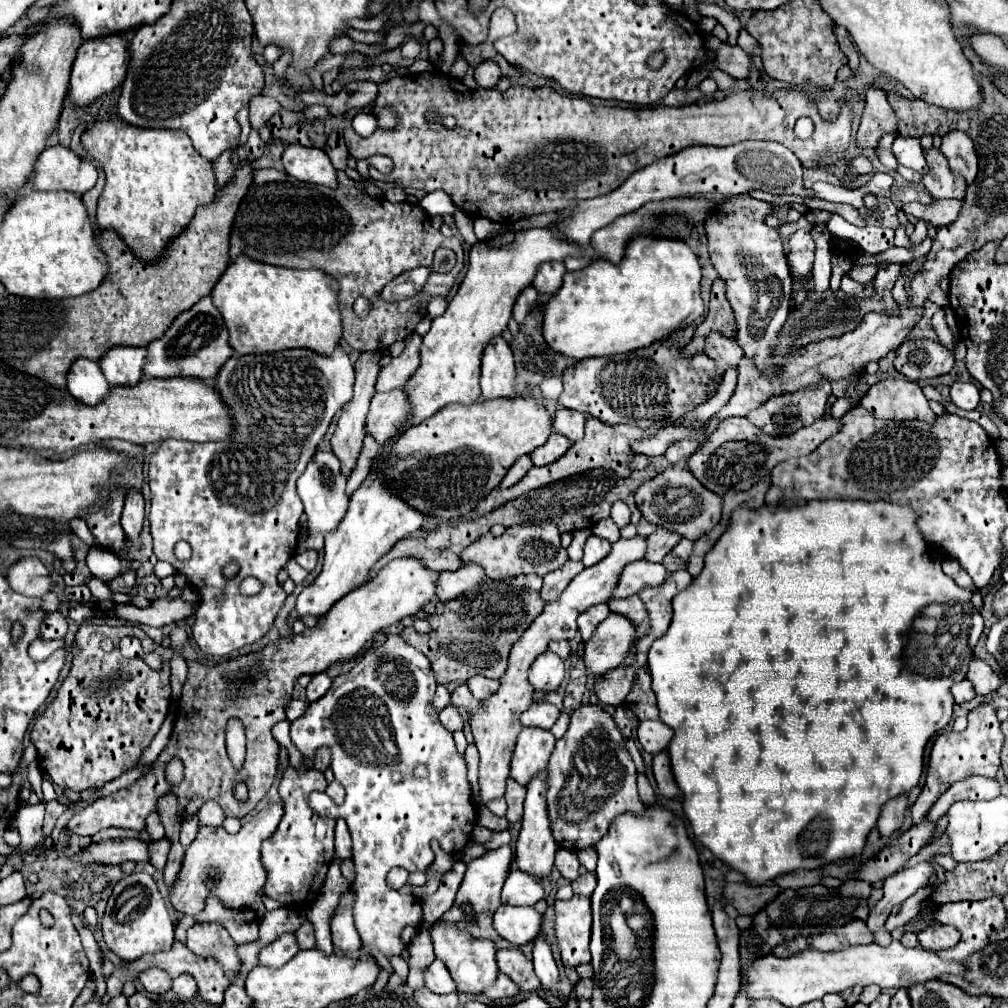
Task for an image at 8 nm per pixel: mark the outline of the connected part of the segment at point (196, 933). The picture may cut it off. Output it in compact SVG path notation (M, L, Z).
M203 922L191 926L187 930L187 946L197 956L215 958L217 962L221 962L229 980L235 982L241 960L235 952L235 942L225 930L225 926L221 926L219 922Z

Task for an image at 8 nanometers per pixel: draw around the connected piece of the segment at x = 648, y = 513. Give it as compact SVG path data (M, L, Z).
M669 466L653 480L637 488L635 504L649 524L661 528L673 528L673 532L681 532L683 538L699 540L703 534L715 528L717 522L721 522L723 498L717 496L715 492L709 492L699 480L695 480L695 476L687 468Z

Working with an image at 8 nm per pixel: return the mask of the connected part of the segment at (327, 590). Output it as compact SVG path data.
M369 472L365 482L353 492L345 520L341 520L337 532L329 532L329 536L325 536L323 570L317 580L299 594L295 606L299 618L305 614L321 618L339 598L361 586L381 556L385 556L399 540L419 532L423 518L425 516L413 512L413 508L409 508L409 504L405 504L405 500L401 500L393 488L381 488L381 480Z

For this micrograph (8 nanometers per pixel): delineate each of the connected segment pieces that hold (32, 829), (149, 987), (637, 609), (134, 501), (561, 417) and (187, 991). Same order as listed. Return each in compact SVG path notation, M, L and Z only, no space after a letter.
M25 804L19 808L15 816L17 830L21 834L21 846L23 848L33 848L37 846L41 838L41 826L43 826L43 816L45 816L45 804Z
M147 968L145 972L139 974L139 982L147 992L153 994L163 994L171 990L171 976L161 968Z
M637 594L623 598L623 600L609 600L609 608L615 614L625 616L627 620L631 620L635 624L635 642L641 636L649 634L649 616L647 616L647 608L641 602L641 598Z
M129 488L127 496L125 496L123 514L121 514L121 524L123 524L123 530L129 540L135 540L139 536L143 518L145 518L145 498L139 490Z
M561 408L555 412L555 420L553 420L553 430L557 434L563 434L565 438L569 438L571 442L577 442L583 438L583 426L585 426L585 414L577 412L577 410L567 410Z
M181 974L181 976L173 978L173 992L177 992L179 996L185 996L185 998L193 998L197 994L197 984L195 984L193 976Z

